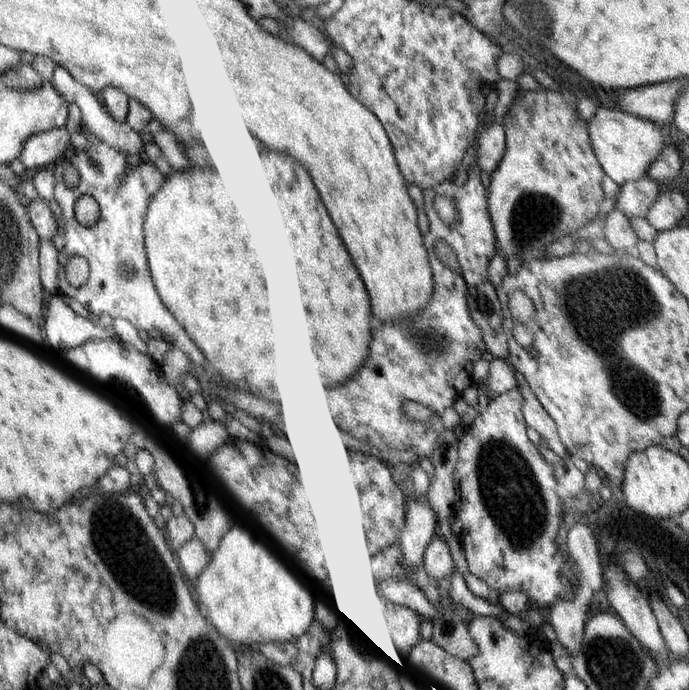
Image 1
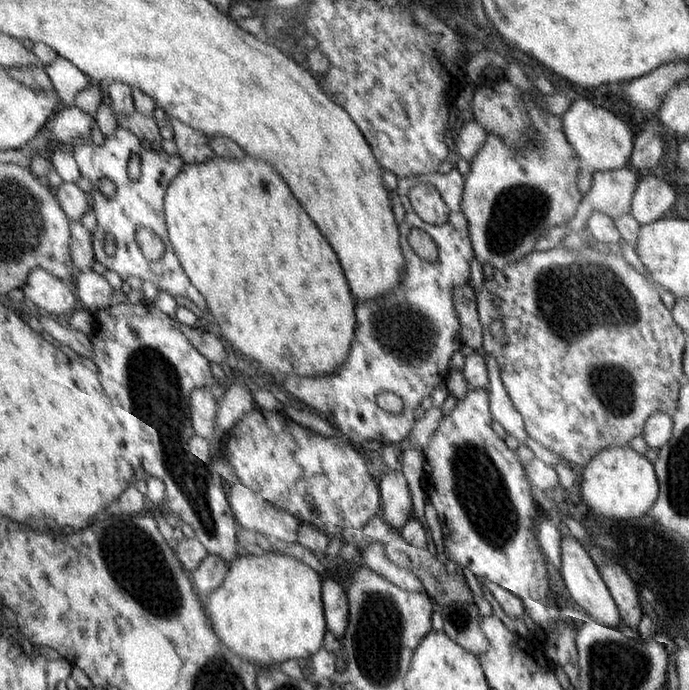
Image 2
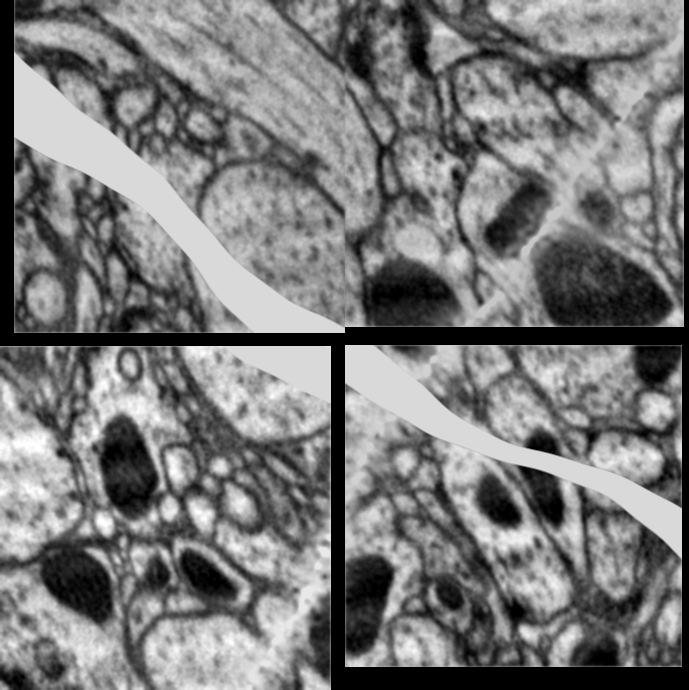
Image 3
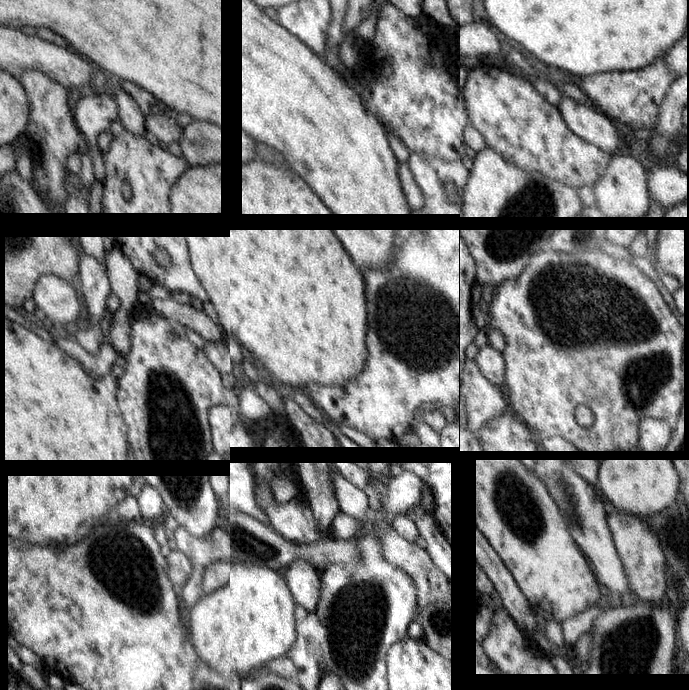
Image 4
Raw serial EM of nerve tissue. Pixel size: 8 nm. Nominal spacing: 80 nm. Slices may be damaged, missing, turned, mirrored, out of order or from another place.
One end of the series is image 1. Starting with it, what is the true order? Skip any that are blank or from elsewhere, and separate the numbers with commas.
1, 2, 4, 3

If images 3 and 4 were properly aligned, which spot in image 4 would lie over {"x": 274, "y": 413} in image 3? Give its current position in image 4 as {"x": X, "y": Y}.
{"x": 310, "y": 365}

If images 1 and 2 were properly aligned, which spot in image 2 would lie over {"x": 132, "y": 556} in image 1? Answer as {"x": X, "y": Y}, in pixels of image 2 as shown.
{"x": 148, "y": 574}

